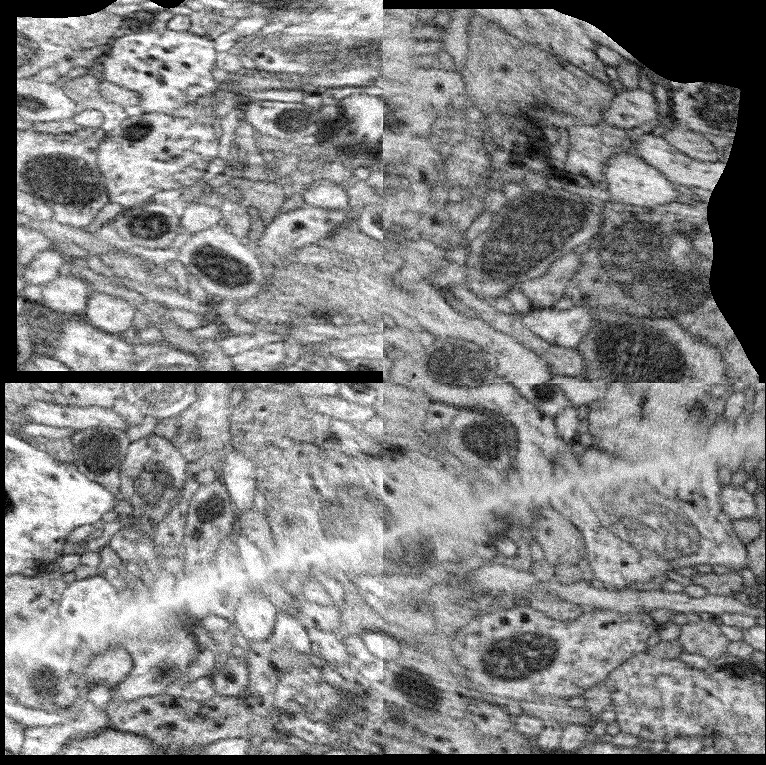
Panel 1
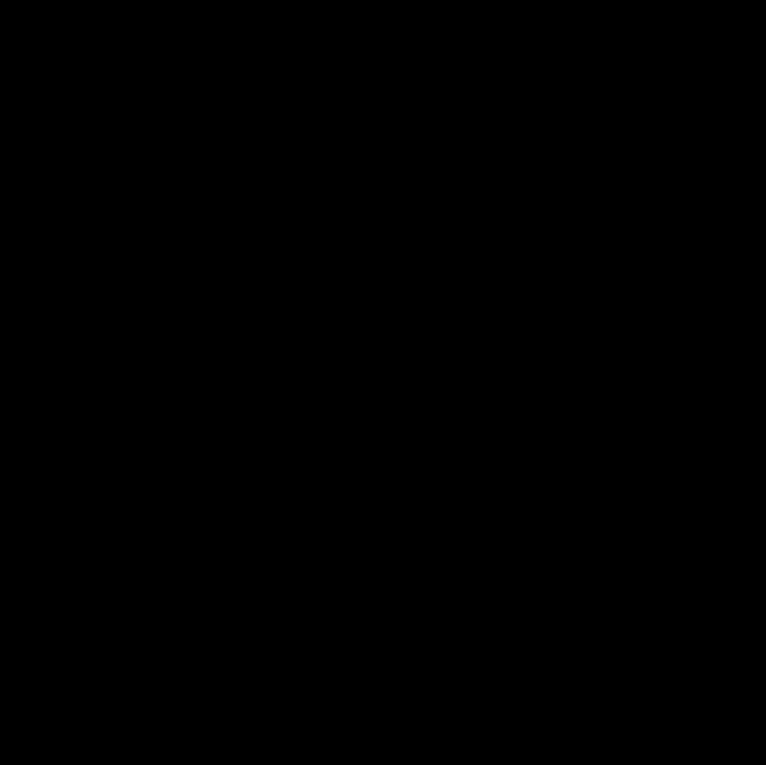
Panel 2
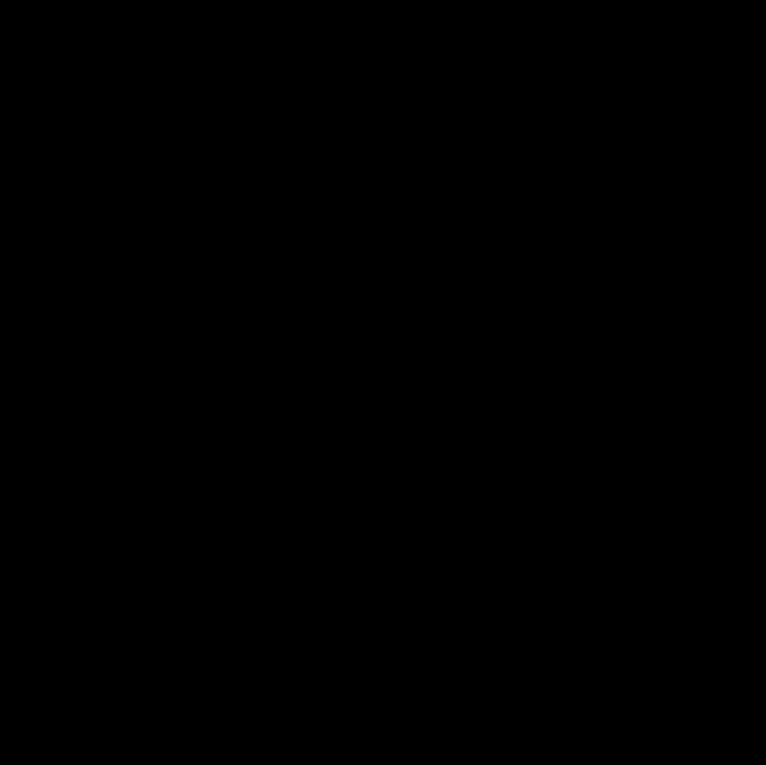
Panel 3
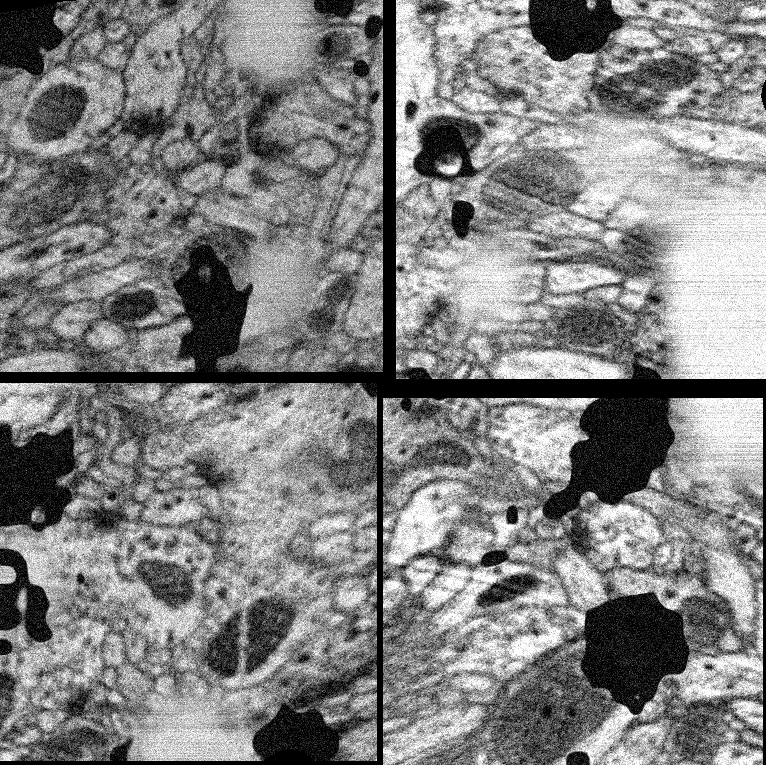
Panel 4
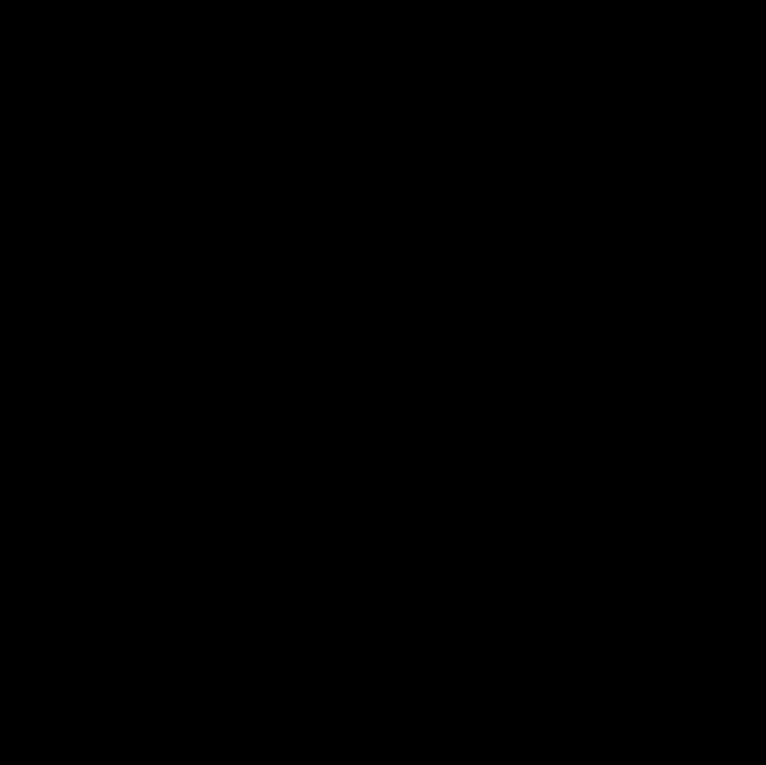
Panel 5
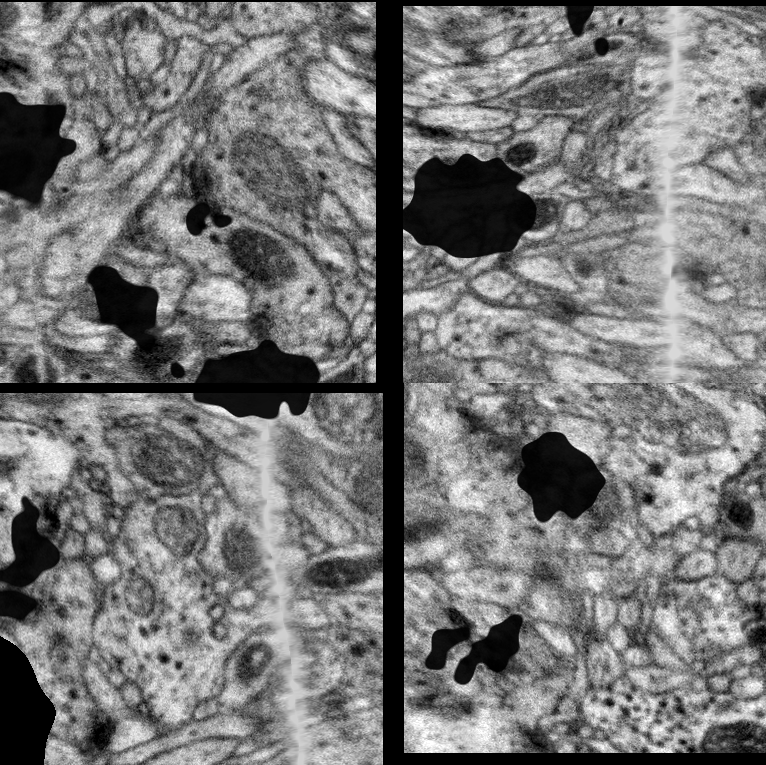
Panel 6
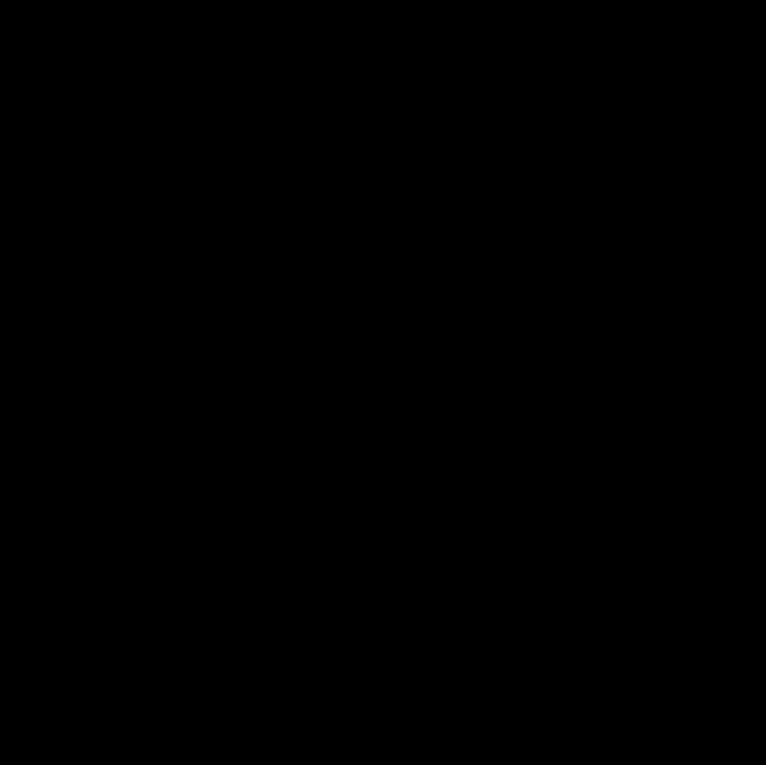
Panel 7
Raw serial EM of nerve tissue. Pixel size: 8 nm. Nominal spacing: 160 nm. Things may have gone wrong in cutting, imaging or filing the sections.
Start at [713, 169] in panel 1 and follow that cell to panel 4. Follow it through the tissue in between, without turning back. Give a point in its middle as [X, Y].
[88, 47]

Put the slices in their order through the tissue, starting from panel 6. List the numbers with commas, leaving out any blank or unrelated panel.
6, 1, 4

